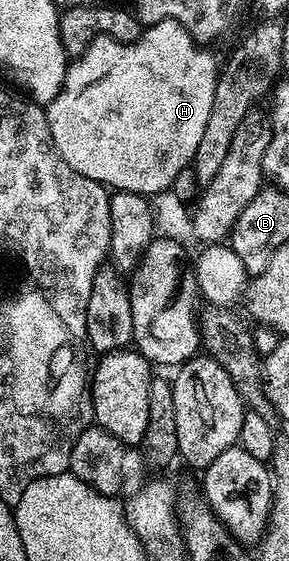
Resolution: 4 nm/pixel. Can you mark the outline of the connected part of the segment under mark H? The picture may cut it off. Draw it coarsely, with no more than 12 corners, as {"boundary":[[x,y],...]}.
{"boundary":[[170,18],[97,38],[45,110],[113,192],[192,163],[219,62]]}

